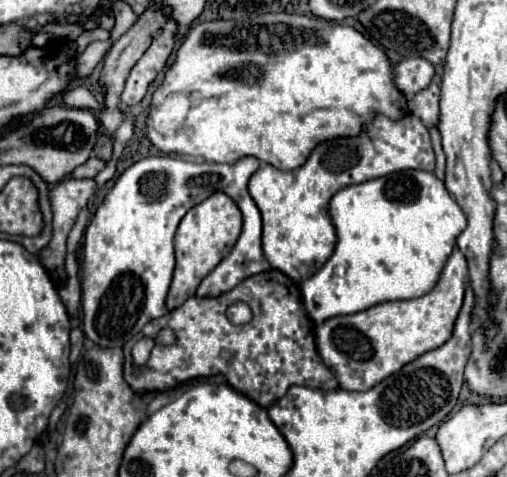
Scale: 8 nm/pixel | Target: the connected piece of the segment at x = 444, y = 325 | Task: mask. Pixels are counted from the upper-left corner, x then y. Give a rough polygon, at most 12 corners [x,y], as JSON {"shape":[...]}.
{"shape":[[466,257],[430,293],[316,325],[340,387],[368,391],[450,339]]}

